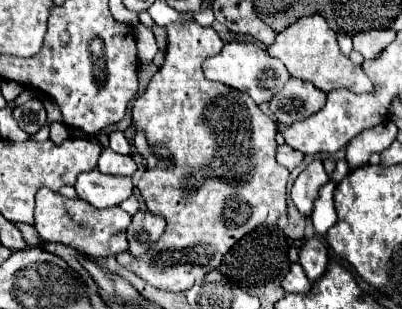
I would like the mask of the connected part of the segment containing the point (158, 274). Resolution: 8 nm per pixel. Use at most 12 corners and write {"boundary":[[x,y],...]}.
{"boundary":[[169,25],[135,131],[167,227],[117,263],[187,291],[287,215],[275,121],[203,75],[213,27]]}

